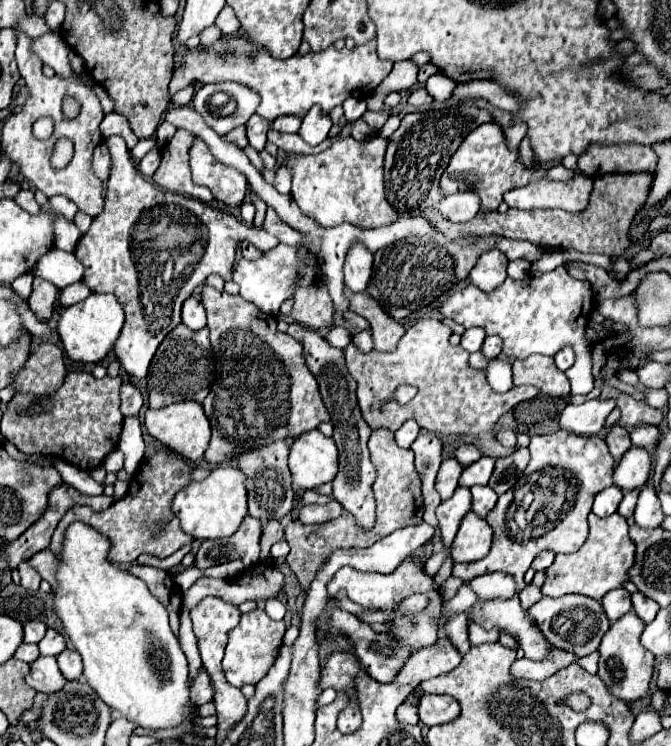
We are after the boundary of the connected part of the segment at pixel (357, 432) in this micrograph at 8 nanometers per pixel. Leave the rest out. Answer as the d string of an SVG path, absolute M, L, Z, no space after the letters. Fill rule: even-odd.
M277 320L277 326L281 332L293 336L303 344L305 354L311 358L309 370L319 382L323 404L331 414L333 422L333 440L339 448L339 472L333 480L333 498L341 502L341 506L351 512L357 520L357 526L369 530L375 524L375 499L373 494L373 483L376 478L376 469L371 462L369 450L367 450L367 440L371 434L371 428L365 424L361 418L357 398L355 398L355 380L349 376L345 368L345 358L339 348L329 346L315 330L307 330L301 324L287 324L285 320Z

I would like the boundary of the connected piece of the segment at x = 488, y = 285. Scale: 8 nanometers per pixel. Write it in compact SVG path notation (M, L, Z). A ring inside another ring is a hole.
M489 250L481 254L469 274L469 280L485 292L493 292L497 286L501 286L501 282L505 282L505 278L507 278L507 258L505 254L501 254L501 250Z

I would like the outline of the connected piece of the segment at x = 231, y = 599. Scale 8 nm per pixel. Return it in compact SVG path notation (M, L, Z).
M255 568L251 580L249 574L251 570L237 580L199 578L185 594L187 608L197 606L205 596L217 596L233 606L239 606L245 600L265 600L269 596L277 596L281 590L283 574L277 568Z

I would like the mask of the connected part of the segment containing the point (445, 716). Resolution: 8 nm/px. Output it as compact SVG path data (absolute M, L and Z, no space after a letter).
M423 694L419 700L419 718L427 726L447 724L459 716L459 704L451 696Z

